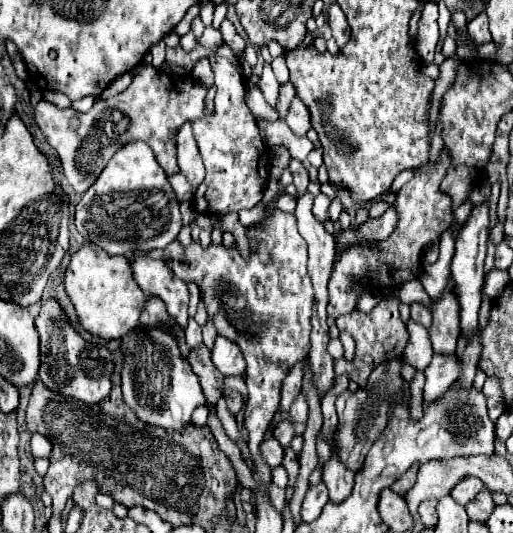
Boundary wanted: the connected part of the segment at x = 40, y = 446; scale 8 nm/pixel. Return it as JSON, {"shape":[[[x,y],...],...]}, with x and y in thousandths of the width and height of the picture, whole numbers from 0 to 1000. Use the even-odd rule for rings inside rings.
{"shape":[[[62,816],[58,842],[62,842],[62,854],[66,857],[97,861],[97,854],[101,854],[101,831],[90,820],[82,820],[82,816]]]}

